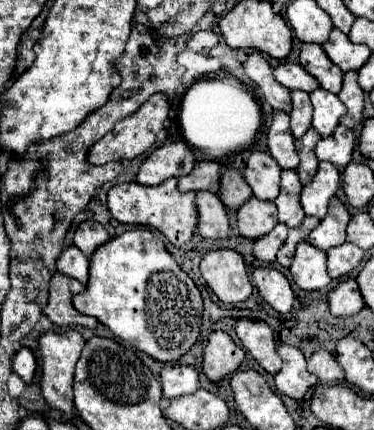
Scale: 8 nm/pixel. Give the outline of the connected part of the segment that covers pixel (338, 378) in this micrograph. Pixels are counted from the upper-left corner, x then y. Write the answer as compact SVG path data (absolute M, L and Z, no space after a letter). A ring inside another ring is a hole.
M316 351L308 359L308 371L318 377L322 385L338 385L344 381L344 371L330 351Z

